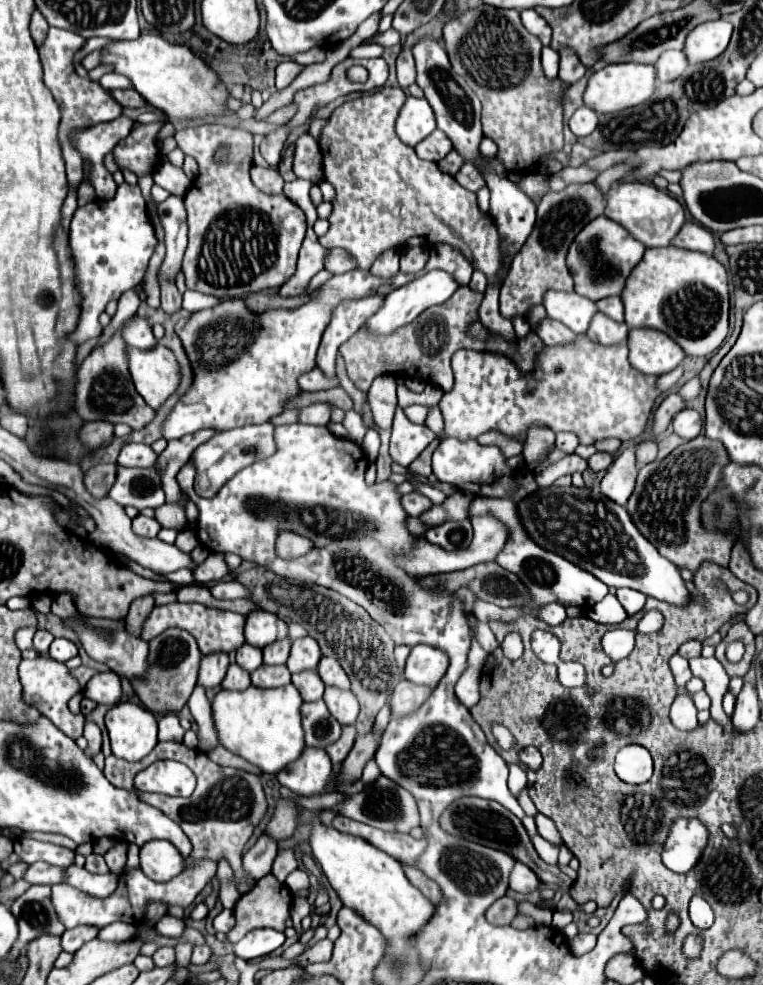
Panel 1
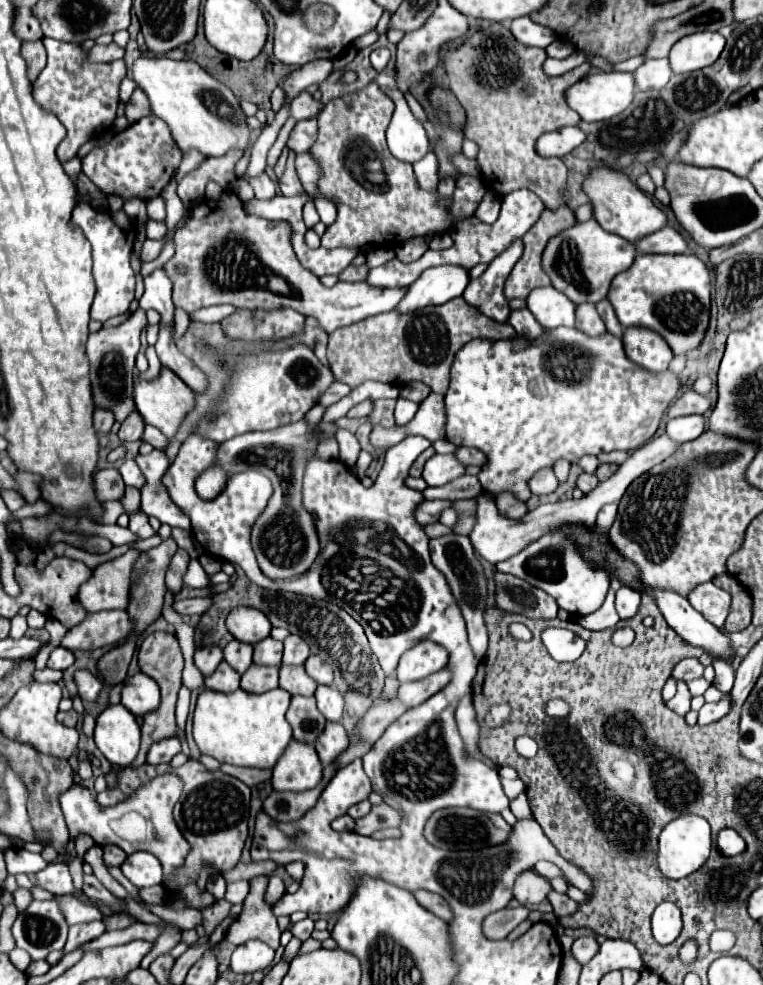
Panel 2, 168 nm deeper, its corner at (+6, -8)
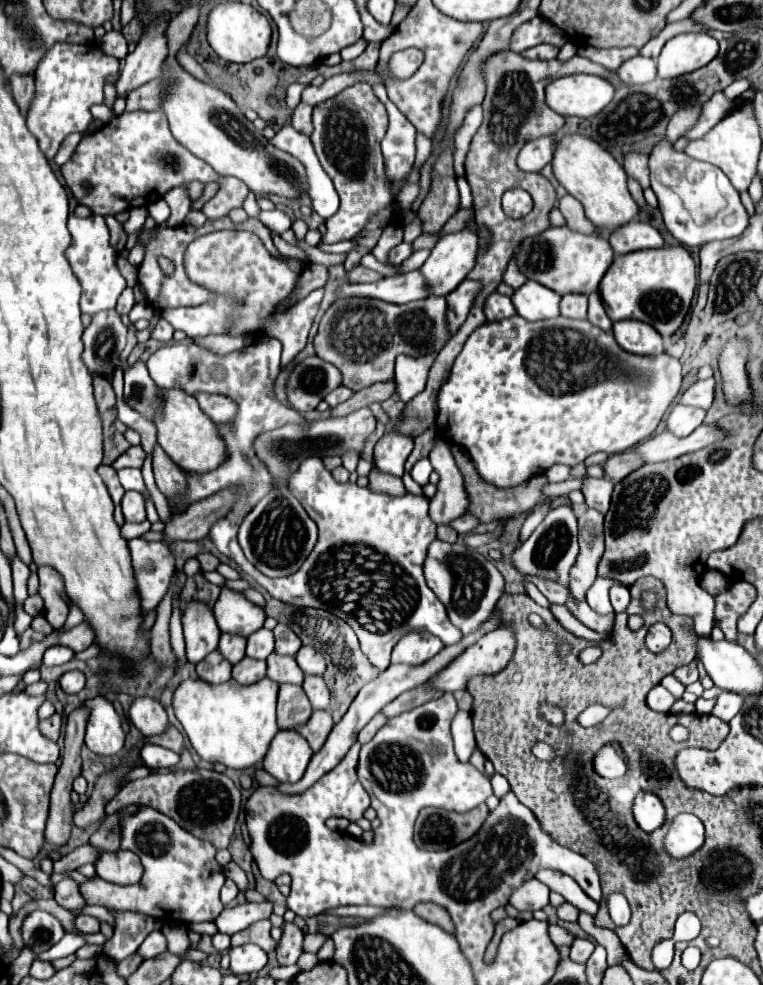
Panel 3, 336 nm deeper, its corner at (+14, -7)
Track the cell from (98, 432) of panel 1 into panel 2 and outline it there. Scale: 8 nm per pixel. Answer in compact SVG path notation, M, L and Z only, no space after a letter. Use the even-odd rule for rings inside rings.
M96 409L94 411L94 429L98 433L108 433L114 425L114 417L110 411L104 411L104 409Z

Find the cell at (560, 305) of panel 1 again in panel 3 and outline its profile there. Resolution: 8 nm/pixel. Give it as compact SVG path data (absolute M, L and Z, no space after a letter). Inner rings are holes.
M528 280L520 288L514 290L512 294L512 304L516 308L516 314L522 318L534 322L534 320L546 320L546 318L556 318L560 314L558 304L560 304L560 294L554 290Z

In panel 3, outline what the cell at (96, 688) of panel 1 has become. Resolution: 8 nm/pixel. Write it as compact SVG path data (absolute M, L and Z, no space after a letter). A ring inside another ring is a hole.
M70 670L60 678L60 686L66 694L78 694L84 688L84 674L80 670Z

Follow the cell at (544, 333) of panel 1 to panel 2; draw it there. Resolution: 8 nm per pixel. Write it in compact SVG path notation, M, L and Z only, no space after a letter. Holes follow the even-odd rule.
M520 309L520 311L512 311L508 323L516 329L516 333L520 337L528 337L528 339L536 339L540 337L540 333L544 333L544 327L538 325L536 317L528 311L528 309Z

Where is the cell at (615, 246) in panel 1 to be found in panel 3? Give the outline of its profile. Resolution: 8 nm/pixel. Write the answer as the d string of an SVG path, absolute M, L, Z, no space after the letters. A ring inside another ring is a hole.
M550 226L542 234L522 240L520 252L516 256L516 264L520 266L520 272L528 280L536 280L542 286L546 286L562 296L570 294L570 292L578 292L578 294L594 292L598 288L602 276L606 274L608 266L612 264L612 260L614 260L614 252L604 238L600 238L596 234L586 236L580 232L572 232L566 226L562 226L562 228Z

